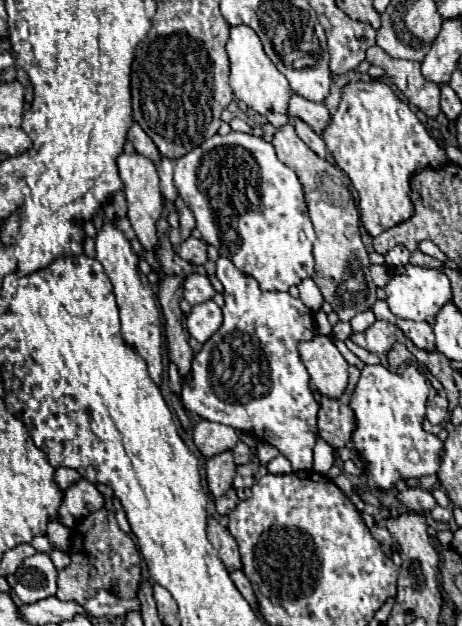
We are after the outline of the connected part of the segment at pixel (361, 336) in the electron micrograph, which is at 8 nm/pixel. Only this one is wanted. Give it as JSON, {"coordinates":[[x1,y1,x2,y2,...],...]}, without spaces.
{"coordinates":[[377,320,373,326,369,326,365,332,359,332,359,334,351,334,351,340,377,354,381,358,381,364,387,366,387,352,391,350,391,346,395,342,405,342,405,336,399,328,395,328,393,324,389,322,383,322,383,320]]}

